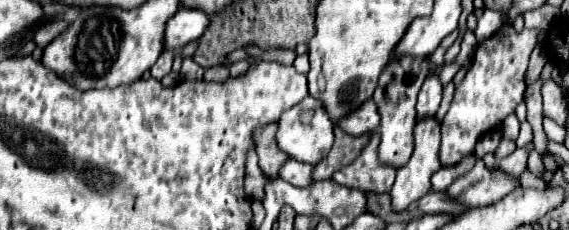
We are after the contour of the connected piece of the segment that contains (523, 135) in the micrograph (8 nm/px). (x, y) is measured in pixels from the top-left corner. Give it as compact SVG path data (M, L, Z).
M525 121L520 124L520 132L519 136L516 140L516 146L521 148L521 147L526 147L528 143L532 141L533 138L533 132L530 124Z

